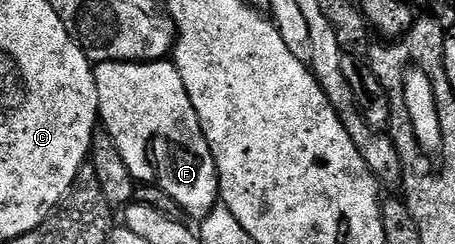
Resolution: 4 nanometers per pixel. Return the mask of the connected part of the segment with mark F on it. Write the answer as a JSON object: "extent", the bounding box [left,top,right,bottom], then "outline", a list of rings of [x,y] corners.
{"extent":[93,59,219,218],"outline":[[[168,59],[151,60],[148,62],[130,62],[127,60],[102,60],[94,67],[93,77],[99,94],[99,120],[104,131],[111,134],[115,146],[119,146],[119,154],[123,154],[123,162],[127,162],[127,170],[131,170],[134,181],[145,184],[158,184],[183,211],[189,216],[204,218],[209,211],[219,203],[219,189],[217,186],[217,167],[215,158],[211,154],[211,146],[203,134],[203,126],[199,122],[199,114],[195,114],[195,106],[191,106],[191,98],[187,94],[187,86],[183,86],[183,78],[179,74],[177,65]]]}

